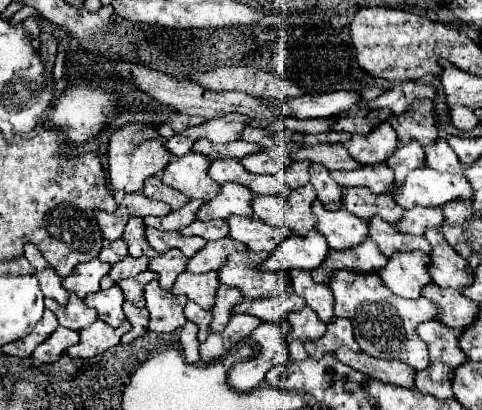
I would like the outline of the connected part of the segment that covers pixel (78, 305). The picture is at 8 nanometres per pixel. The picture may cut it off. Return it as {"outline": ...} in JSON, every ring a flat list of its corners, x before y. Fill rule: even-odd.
{"outline":[[70,294,68,306,58,306,56,302,46,298,46,308,50,308,56,314,58,322,64,328,70,328,70,330,76,330,76,332,90,326,90,324,94,324,98,320,96,310,88,308,76,294]]}

